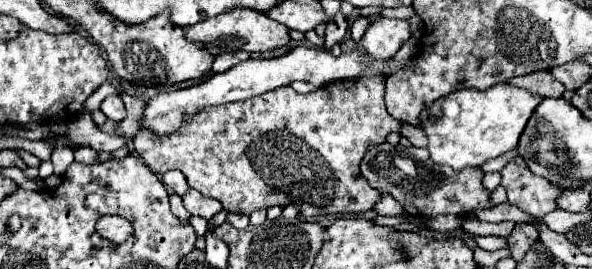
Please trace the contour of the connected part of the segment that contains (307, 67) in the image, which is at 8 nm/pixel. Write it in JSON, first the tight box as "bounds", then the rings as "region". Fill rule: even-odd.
{"bounds":[142,47,390,135],"region":[[[306,47],[292,49],[288,55],[278,57],[278,59],[248,59],[248,61],[242,61],[242,63],[234,65],[226,73],[212,75],[210,79],[202,81],[200,85],[194,85],[194,87],[188,87],[188,89],[178,89],[178,91],[168,91],[168,93],[160,93],[160,95],[152,97],[146,105],[142,127],[152,129],[160,135],[168,135],[168,133],[178,131],[178,127],[180,127],[180,123],[186,115],[198,113],[198,111],[202,111],[204,107],[210,107],[210,105],[250,99],[250,97],[262,95],[266,91],[290,85],[292,81],[306,81],[306,83],[312,83],[316,87],[322,87],[322,85],[328,85],[332,81],[358,79],[358,77],[364,75],[366,69],[386,73],[388,63],[390,61],[368,59],[358,49],[346,51],[340,57],[334,57],[328,51],[316,51],[316,49],[306,49]]]}

